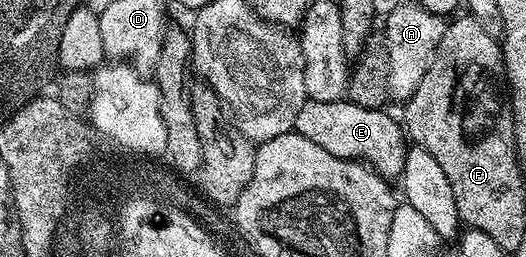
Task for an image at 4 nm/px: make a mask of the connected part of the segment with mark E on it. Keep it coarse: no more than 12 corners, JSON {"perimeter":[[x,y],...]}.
{"perimeter":[[308,99],[294,130],[384,179],[405,169],[396,116]]}

